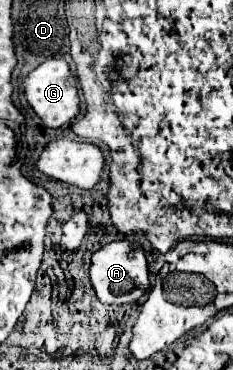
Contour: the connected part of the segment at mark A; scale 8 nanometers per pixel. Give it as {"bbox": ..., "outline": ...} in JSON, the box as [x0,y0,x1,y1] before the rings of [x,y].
{"bbox":[90,240,150,304],"outline":[[[120,240],[110,242],[92,254],[90,266],[90,282],[96,290],[96,296],[104,304],[128,304],[138,302],[150,288],[150,272],[148,260],[144,256],[144,248],[136,240]]]}

